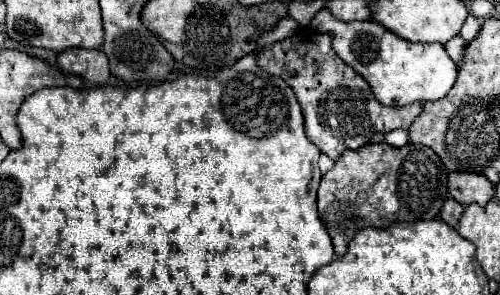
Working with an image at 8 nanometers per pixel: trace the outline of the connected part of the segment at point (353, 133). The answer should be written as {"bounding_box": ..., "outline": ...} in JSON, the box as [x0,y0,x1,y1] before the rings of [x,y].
{"bounding_box":[258,29,422,161],"outline":[[[312,29],[298,31],[292,37],[274,43],[270,49],[264,49],[258,55],[258,65],[276,77],[282,77],[292,87],[302,105],[308,139],[332,161],[338,161],[346,149],[360,149],[370,143],[370,137],[378,131],[408,129],[422,113],[422,103],[382,107],[366,79],[354,73],[354,69],[334,53],[330,35],[318,35]]]}

